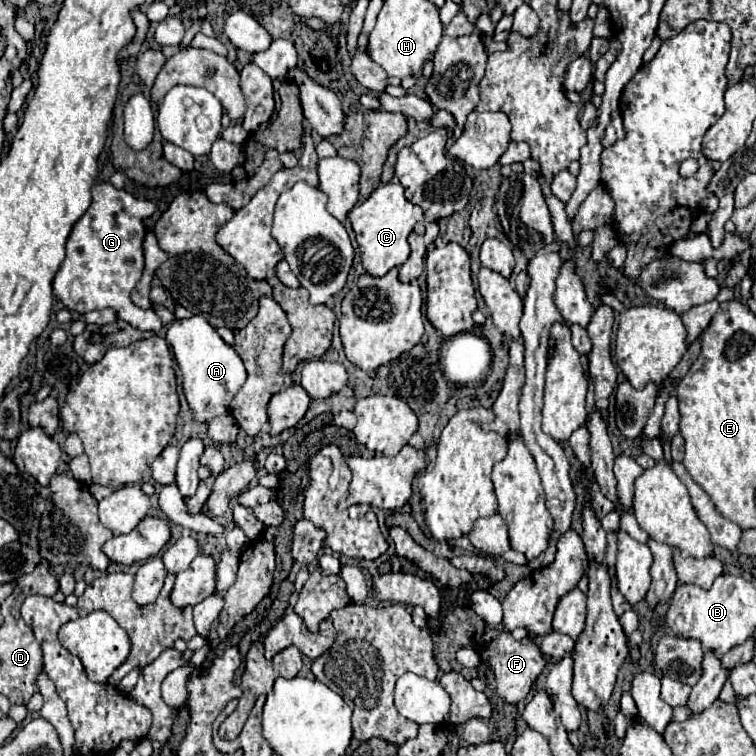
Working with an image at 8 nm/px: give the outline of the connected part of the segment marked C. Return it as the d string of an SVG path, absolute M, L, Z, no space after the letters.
M389 181L385 185L379 185L369 199L355 205L349 213L355 239L359 243L361 261L367 273L373 277L383 277L391 267L399 267L409 259L409 243L407 237L413 231L413 225L423 219L423 211L419 205L413 205L405 199L403 187L399 181Z

